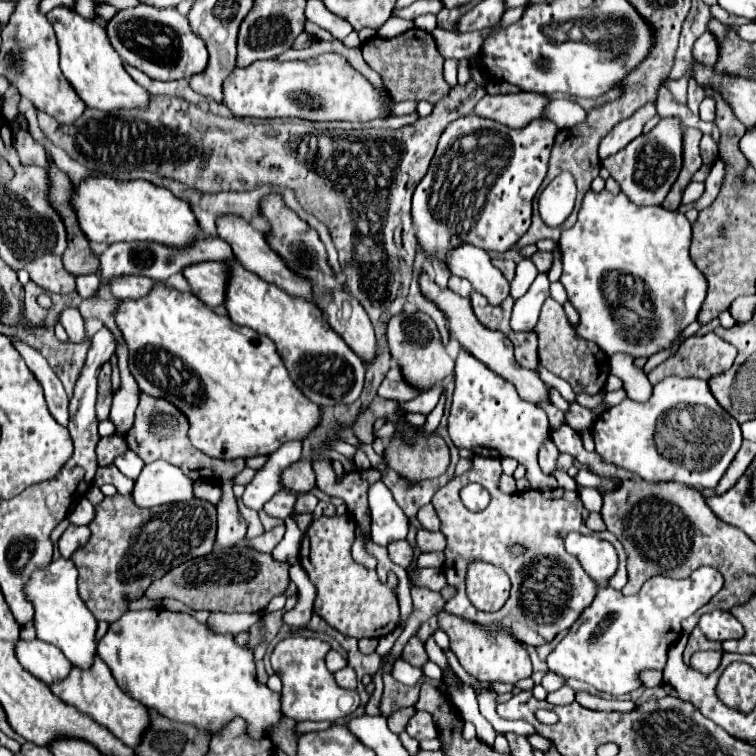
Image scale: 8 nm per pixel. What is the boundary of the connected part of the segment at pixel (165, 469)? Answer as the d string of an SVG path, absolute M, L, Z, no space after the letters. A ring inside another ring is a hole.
M156 460L146 464L136 478L132 498L140 508L188 502L194 498L194 480L188 478L180 468L164 460Z

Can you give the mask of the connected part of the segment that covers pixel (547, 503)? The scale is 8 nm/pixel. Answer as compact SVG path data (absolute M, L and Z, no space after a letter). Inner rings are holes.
M474 456L474 466L470 472L452 478L444 488L440 488L432 506L442 522L440 532L446 536L446 562L444 574L448 584L458 588L458 594L448 600L450 604L466 604L472 606L466 596L466 570L472 562L490 562L508 572L512 580L510 600L498 612L482 612L478 610L478 622L488 624L500 620L508 624L518 640L530 646L542 646L554 640L556 634L568 630L580 612L592 604L596 586L582 570L580 562L564 550L564 536L568 532L596 534L586 526L588 510L584 508L578 492L568 492L562 488L556 490L526 490L516 494L502 494L498 490L498 480L503 473L500 460ZM470 482L482 484L490 492L490 504L480 512L470 512L458 496L458 490ZM520 542L528 548L524 556L512 558L506 550L508 544Z

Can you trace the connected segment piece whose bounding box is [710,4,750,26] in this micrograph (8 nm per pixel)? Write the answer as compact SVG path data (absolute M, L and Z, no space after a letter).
M718 4L712 5L710 7L710 13L713 18L721 22L722 24L728 25L743 25L746 22L750 22L750 20L746 20L744 17L736 16L726 12L723 8L721 8Z

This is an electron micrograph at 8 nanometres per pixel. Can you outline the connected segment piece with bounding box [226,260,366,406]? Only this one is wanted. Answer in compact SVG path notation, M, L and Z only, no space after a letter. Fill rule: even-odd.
M236 260L230 266L232 274L226 290L226 308L230 320L238 326L248 326L258 334L264 334L274 340L278 354L282 356L294 384L312 402L320 406L356 402L364 388L364 362L332 330L332 326L324 318L324 312L320 312L316 304L292 298L274 284L260 280L256 274L244 270Z

